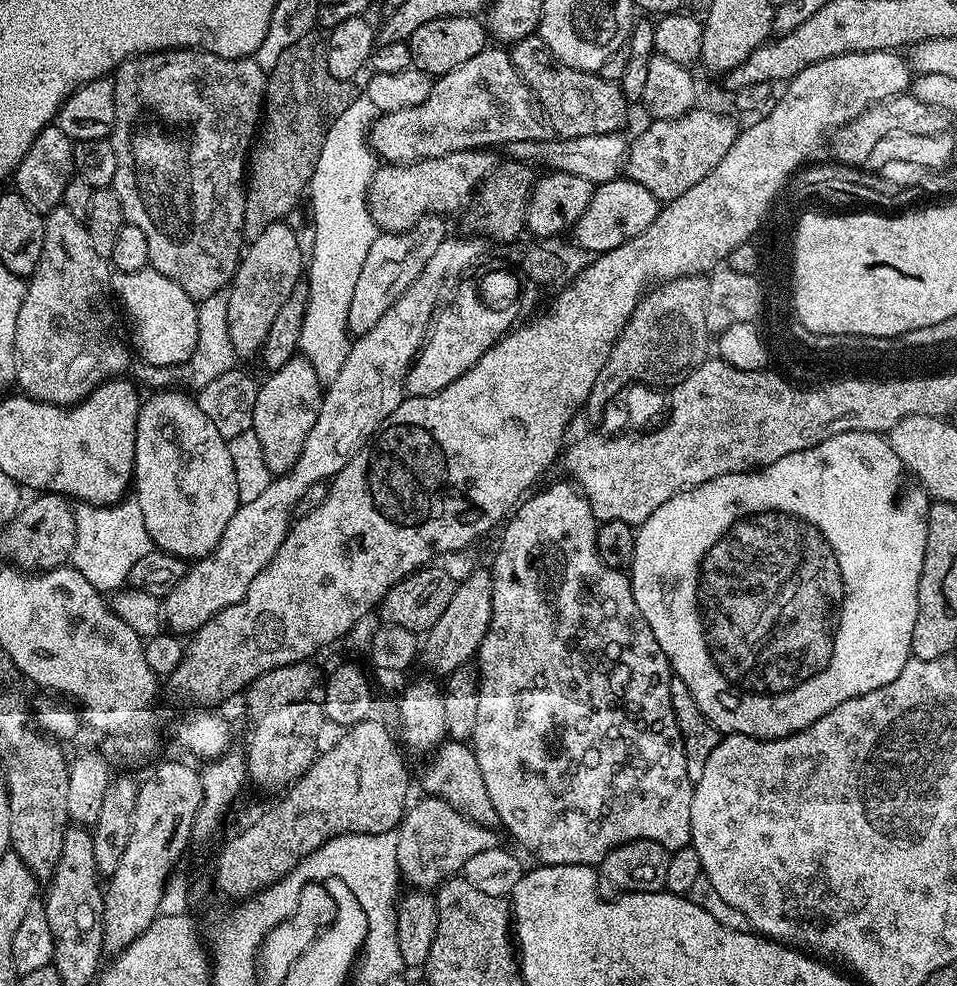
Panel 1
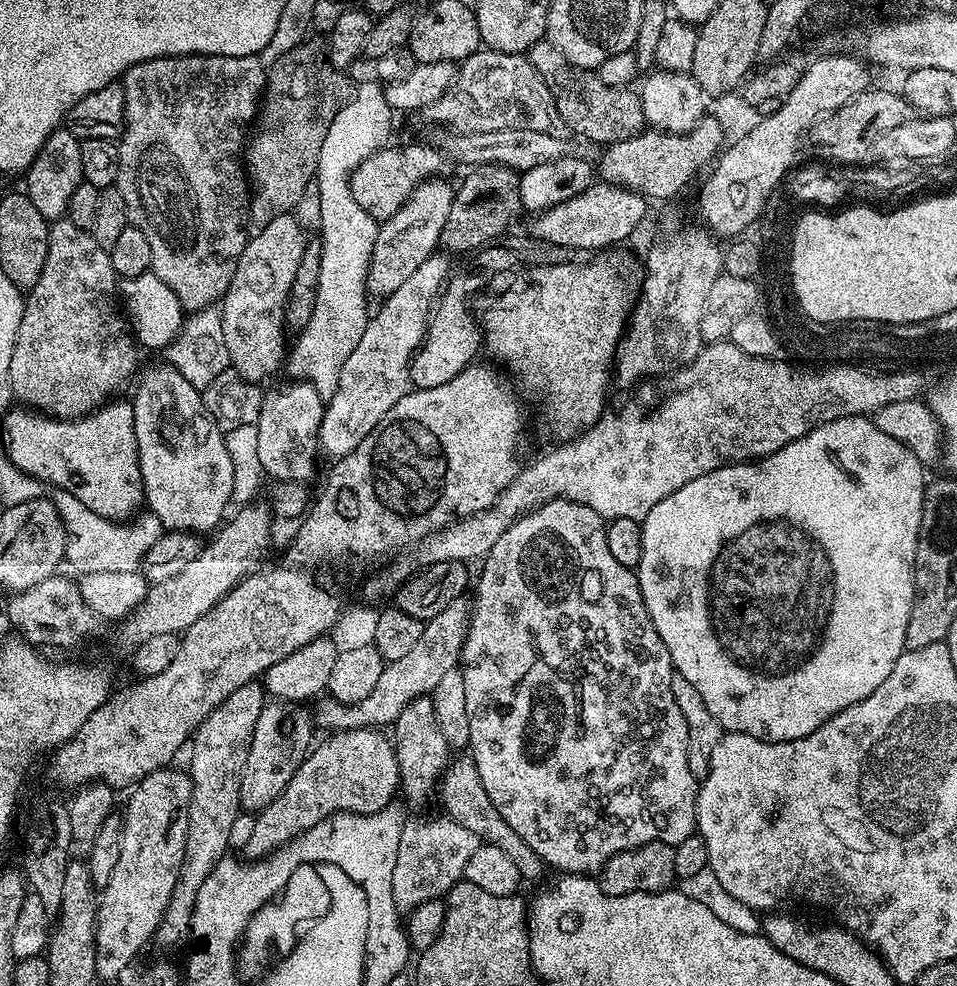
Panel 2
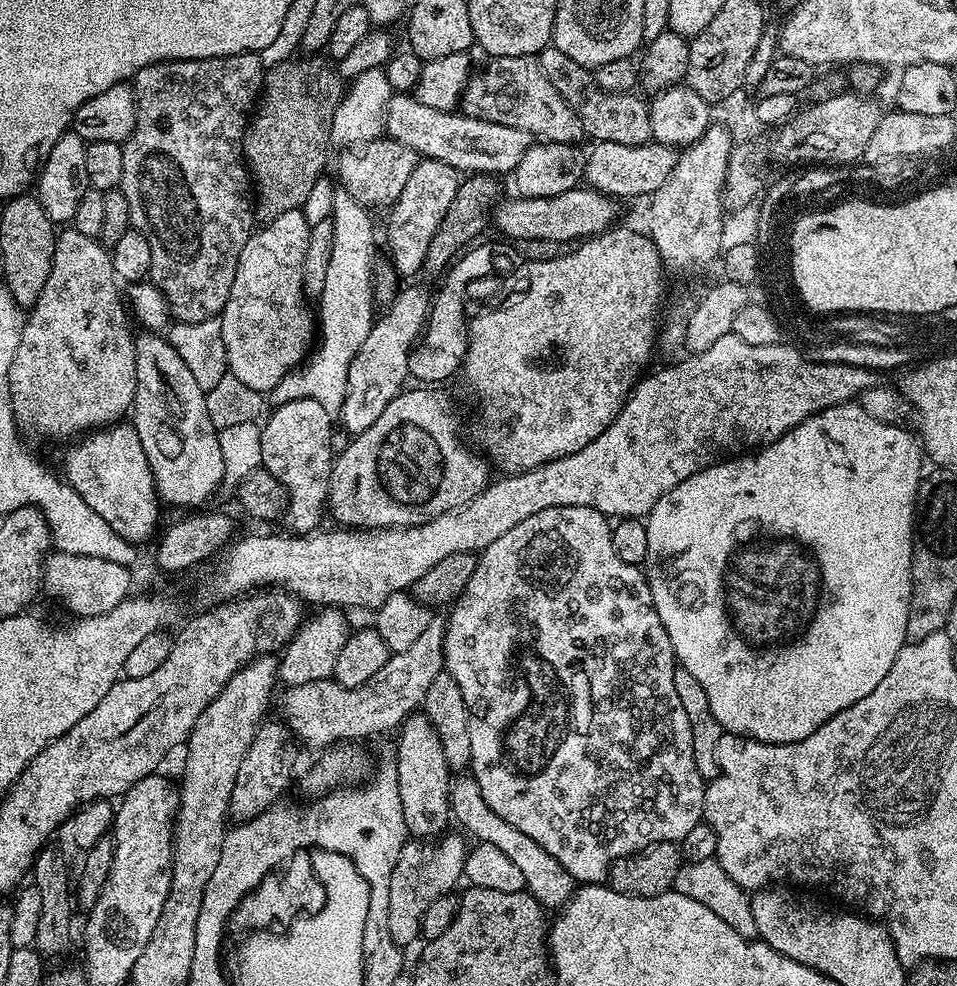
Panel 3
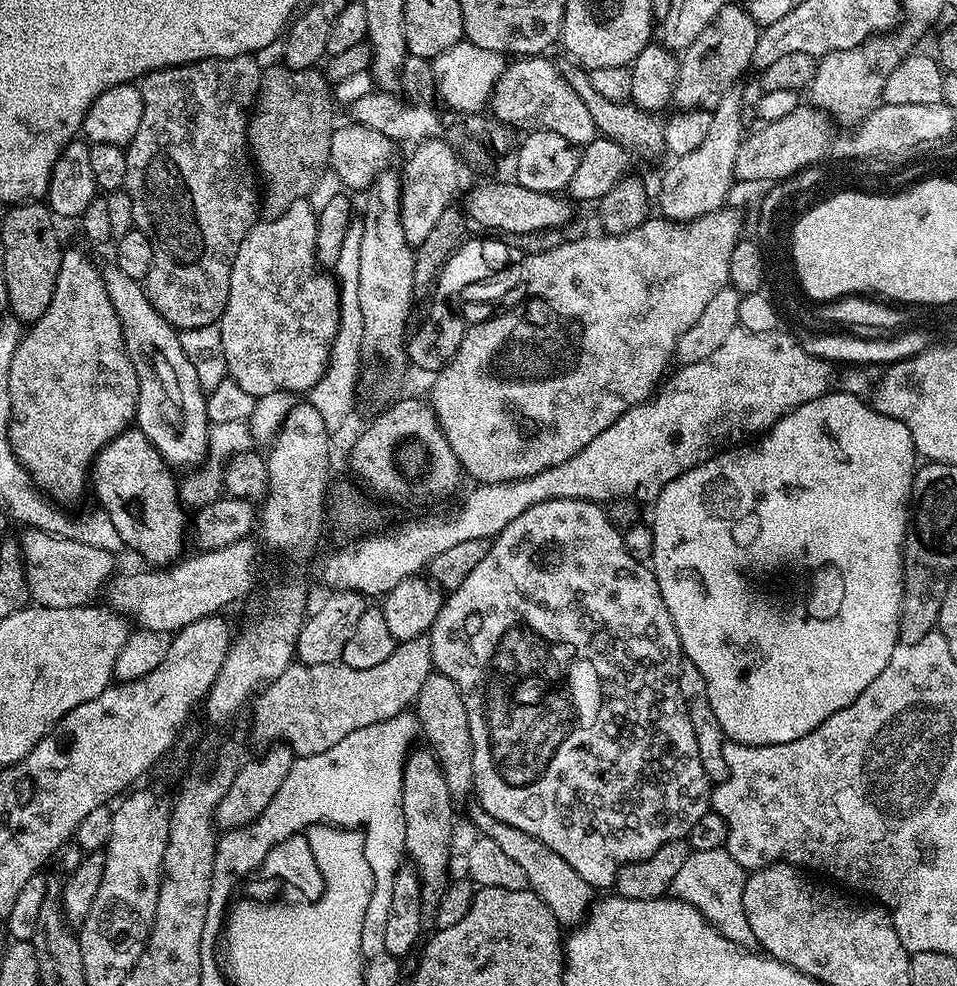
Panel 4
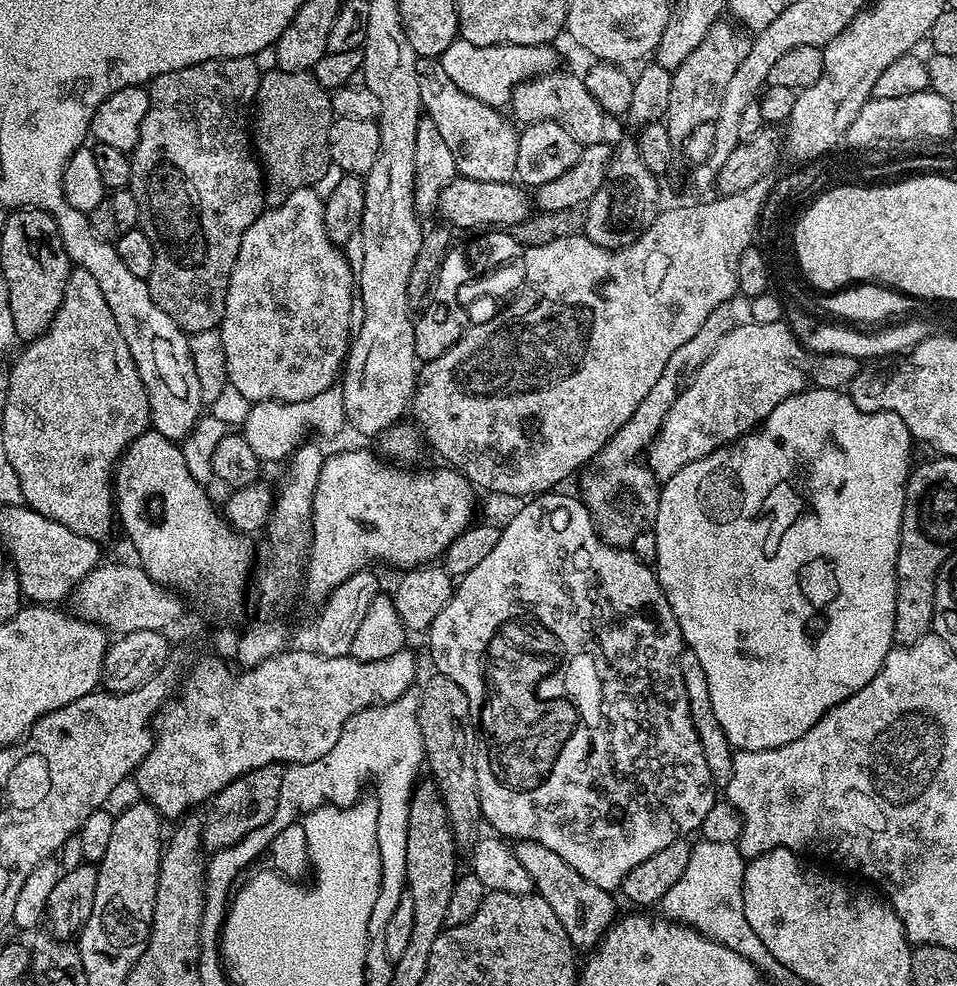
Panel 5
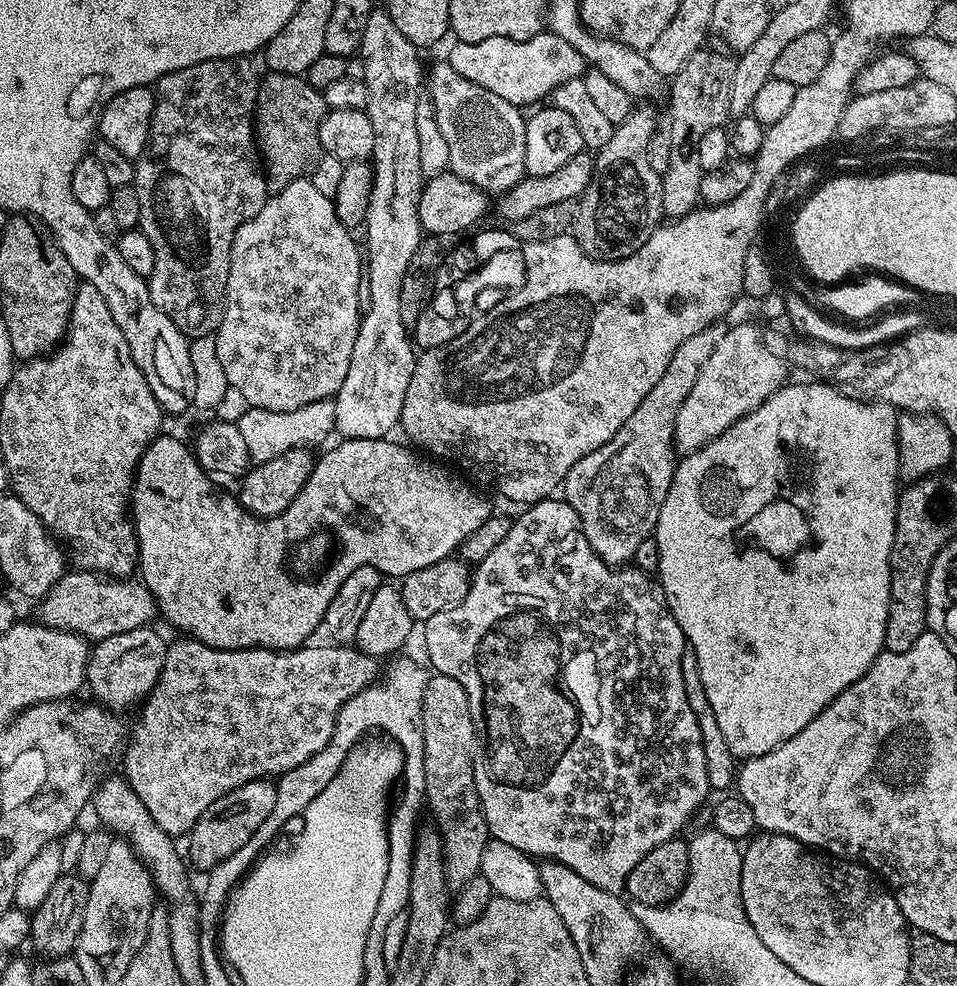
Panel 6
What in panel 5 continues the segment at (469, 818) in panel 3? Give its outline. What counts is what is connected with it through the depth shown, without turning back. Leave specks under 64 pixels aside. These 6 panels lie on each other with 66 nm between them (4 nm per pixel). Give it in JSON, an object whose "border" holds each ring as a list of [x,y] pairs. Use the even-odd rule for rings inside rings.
{"border":[[[518,840],[514,844],[518,862],[530,873],[535,895],[546,898],[547,904],[554,910],[558,922],[566,929],[573,949],[591,950],[604,938],[604,933],[612,927],[617,919],[616,904],[613,893],[602,890],[602,886],[594,886],[594,882],[586,882],[574,866],[570,866],[554,850],[542,846],[538,842],[529,840]]]}

